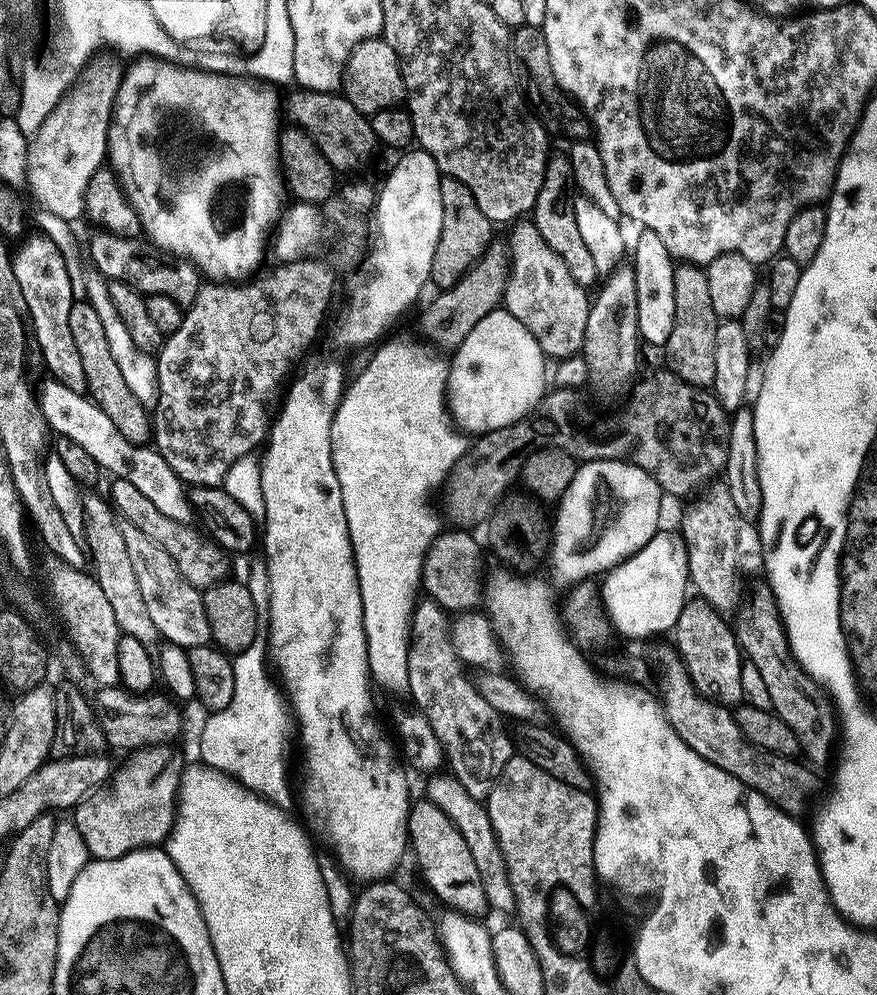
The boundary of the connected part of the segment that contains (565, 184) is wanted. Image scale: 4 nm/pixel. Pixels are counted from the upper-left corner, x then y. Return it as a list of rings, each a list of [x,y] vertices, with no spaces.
[[[553,151],[548,158],[548,164],[544,168],[542,186],[538,190],[536,205],[530,211],[531,219],[538,226],[542,238],[550,247],[570,266],[570,270],[576,275],[579,284],[591,286],[598,280],[594,270],[594,262],[590,262],[590,253],[582,243],[582,234],[578,230],[578,218],[574,203],[574,181],[572,178],[572,158],[567,151]]]

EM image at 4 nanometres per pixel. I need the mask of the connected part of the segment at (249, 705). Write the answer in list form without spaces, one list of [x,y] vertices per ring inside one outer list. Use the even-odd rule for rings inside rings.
[[[257,629],[254,641],[246,650],[237,653],[234,664],[234,698],[226,709],[211,713],[200,736],[201,761],[208,767],[216,768],[235,777],[252,792],[271,800],[272,803],[285,803],[288,794],[286,782],[286,768],[284,766],[284,738],[286,736],[286,718],[288,714],[283,697],[277,685],[267,680],[268,667],[267,631]]]

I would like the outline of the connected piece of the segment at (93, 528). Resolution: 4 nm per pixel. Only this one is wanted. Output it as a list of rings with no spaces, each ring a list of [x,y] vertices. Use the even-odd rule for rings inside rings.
[[[92,490],[84,496],[84,514],[88,521],[86,544],[91,557],[93,554],[96,562],[94,575],[110,601],[110,607],[114,609],[114,618],[118,622],[121,633],[130,638],[138,638],[138,642],[142,642],[142,646],[150,650],[155,649],[161,634],[150,619],[146,602],[142,602],[142,594],[138,591],[138,578],[134,575],[134,566],[130,562],[126,542],[122,539],[120,520],[113,505],[107,499],[104,501],[98,493],[99,491]]]

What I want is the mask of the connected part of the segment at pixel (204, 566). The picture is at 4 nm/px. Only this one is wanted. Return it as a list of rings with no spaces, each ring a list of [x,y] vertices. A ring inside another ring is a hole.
[[[113,479],[111,483],[113,488],[110,498],[119,515],[134,526],[138,526],[142,534],[154,538],[154,542],[158,542],[158,546],[162,546],[162,550],[166,550],[166,554],[174,558],[174,566],[178,566],[182,578],[186,578],[190,586],[203,590],[227,577],[224,575],[228,572],[229,557],[215,540],[209,538],[203,531],[195,532],[192,524],[176,522],[174,518],[162,514],[162,510],[158,510],[158,506],[154,506],[154,502],[150,502],[150,498],[146,498],[146,494],[139,492],[131,482]]]

